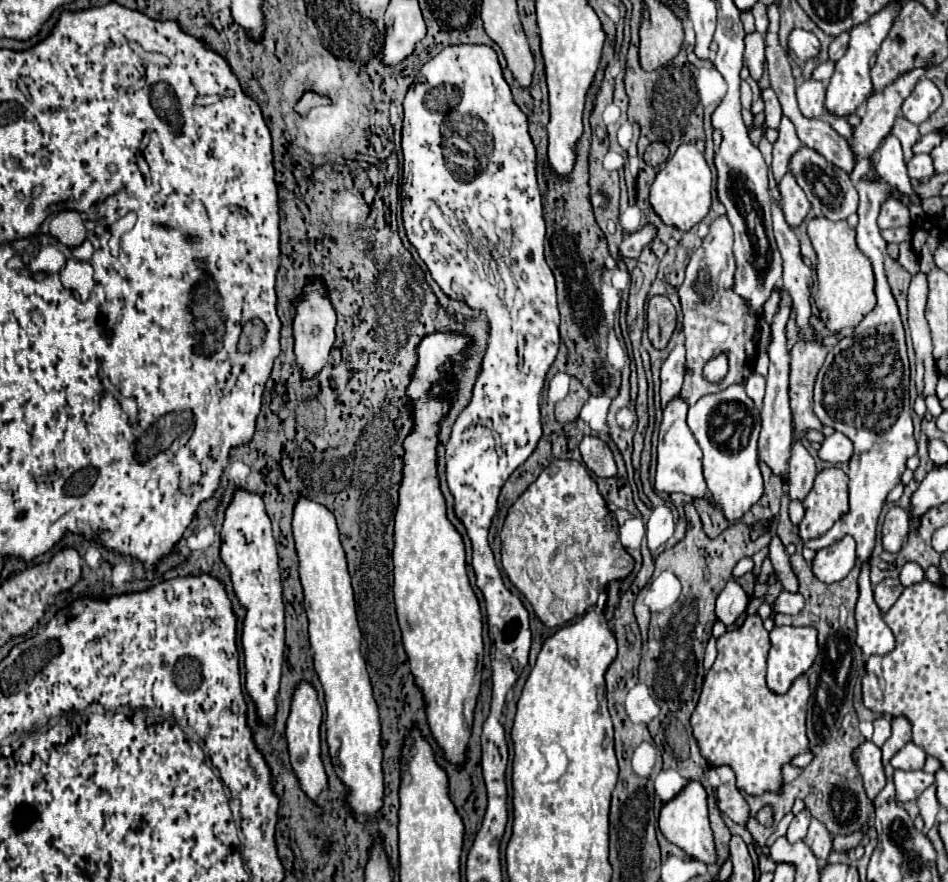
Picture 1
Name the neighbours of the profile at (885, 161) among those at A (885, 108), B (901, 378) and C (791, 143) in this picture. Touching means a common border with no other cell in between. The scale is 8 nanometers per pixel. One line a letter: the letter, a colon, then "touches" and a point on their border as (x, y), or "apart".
A: touches (880, 144)
B: touches (889, 184)
C: apart

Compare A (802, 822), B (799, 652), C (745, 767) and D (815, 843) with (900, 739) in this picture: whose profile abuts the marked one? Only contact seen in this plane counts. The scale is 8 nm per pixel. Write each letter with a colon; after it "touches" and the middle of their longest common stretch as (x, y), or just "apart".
A: apart
B: apart
C: apart
D: apart

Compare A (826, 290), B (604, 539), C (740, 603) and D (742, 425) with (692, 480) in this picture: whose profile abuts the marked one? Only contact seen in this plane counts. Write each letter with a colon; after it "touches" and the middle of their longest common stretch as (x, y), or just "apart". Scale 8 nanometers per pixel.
A: apart
B: apart
C: apart
D: touches (701, 451)

